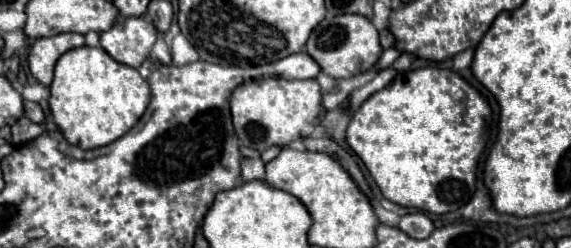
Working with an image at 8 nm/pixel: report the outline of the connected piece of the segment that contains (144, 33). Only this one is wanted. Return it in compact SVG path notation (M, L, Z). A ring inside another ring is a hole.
M120 18L108 32L100 34L100 46L120 64L138 68L158 38L146 18Z

